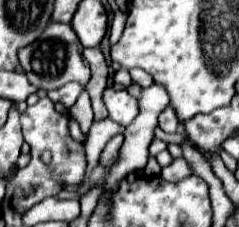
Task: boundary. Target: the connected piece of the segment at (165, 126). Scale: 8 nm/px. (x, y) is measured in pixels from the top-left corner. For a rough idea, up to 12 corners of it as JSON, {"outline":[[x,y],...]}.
{"outline":[[172,107],[158,117],[158,127],[166,133],[178,129],[178,117]]}

